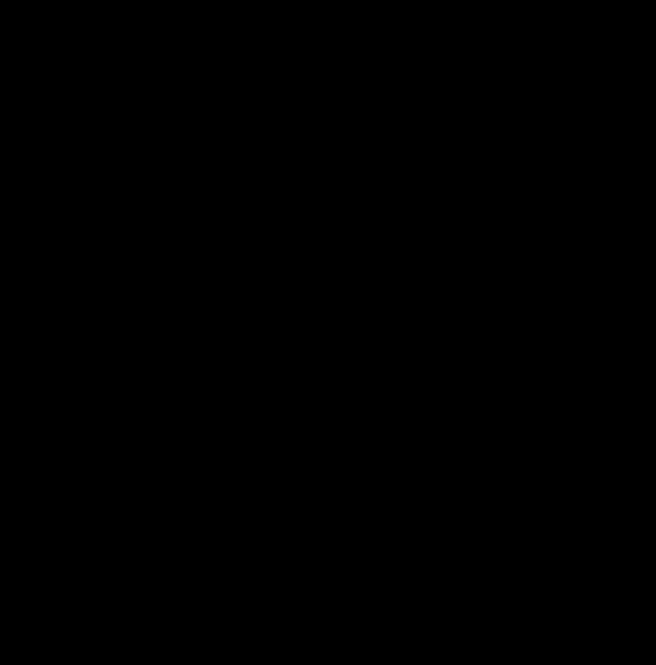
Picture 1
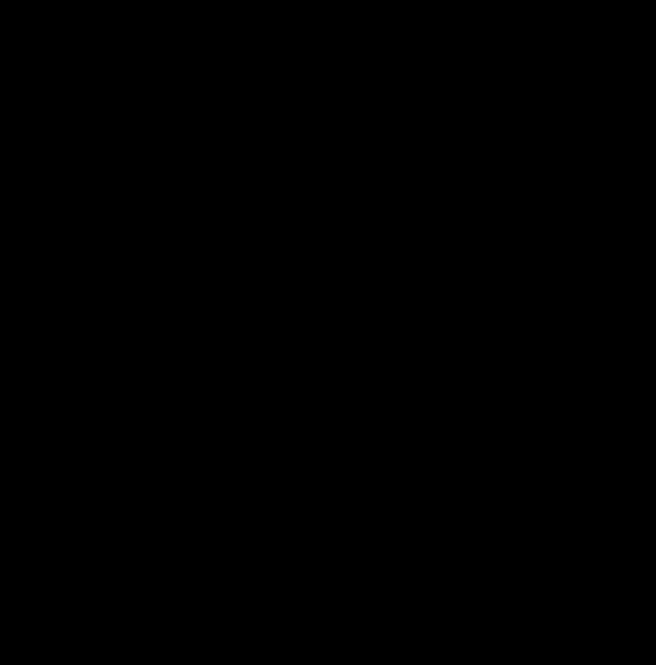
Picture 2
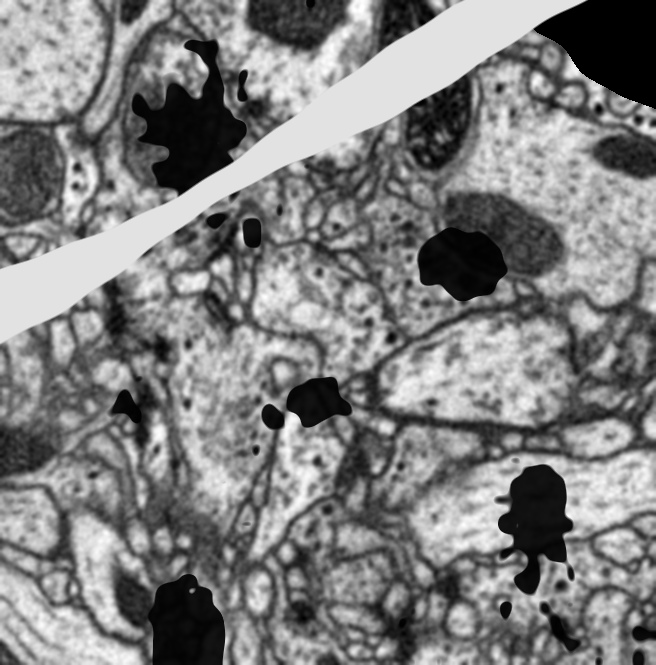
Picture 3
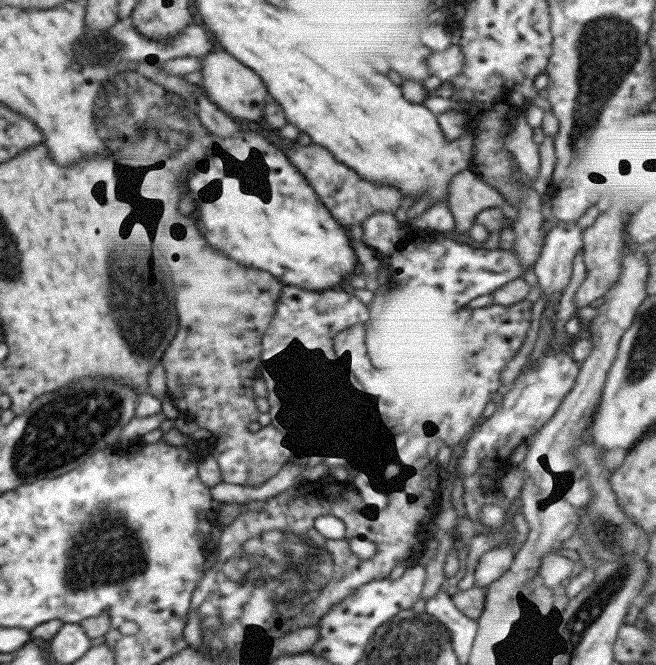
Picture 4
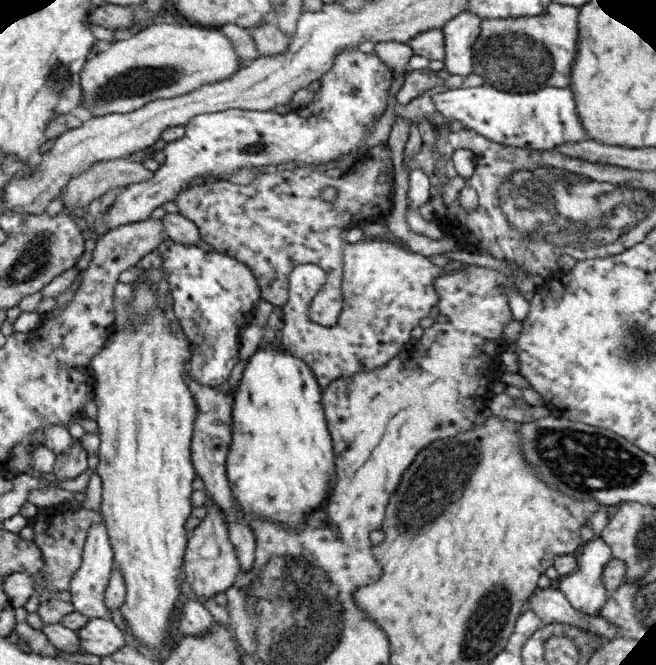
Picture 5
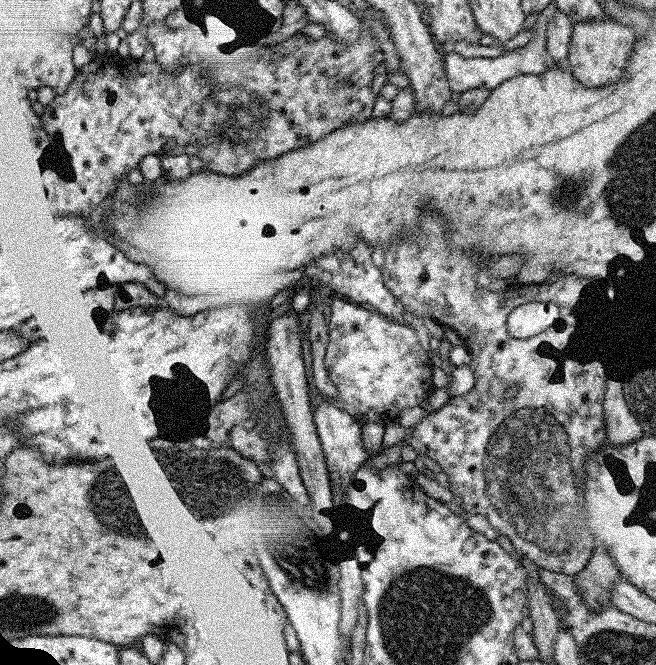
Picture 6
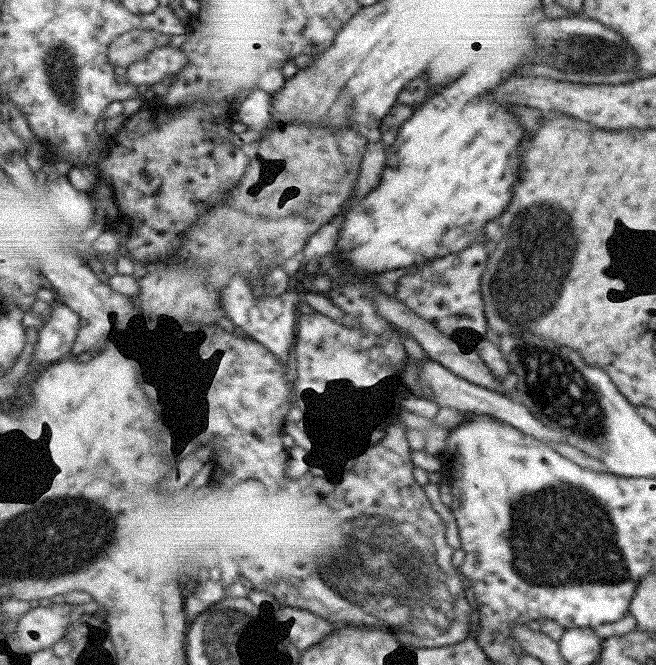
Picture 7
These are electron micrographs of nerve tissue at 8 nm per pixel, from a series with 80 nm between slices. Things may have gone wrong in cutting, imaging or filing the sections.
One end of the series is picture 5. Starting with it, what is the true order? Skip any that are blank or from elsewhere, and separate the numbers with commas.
5, 4, 3, 7, 6

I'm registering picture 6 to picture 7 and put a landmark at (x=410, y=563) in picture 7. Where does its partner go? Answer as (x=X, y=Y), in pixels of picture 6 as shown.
(x=519, y=497)

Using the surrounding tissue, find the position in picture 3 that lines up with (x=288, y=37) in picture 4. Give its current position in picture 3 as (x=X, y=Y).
(x=591, y=509)

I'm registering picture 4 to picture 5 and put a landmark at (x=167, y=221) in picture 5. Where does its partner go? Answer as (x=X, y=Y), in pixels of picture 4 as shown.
(x=519, y=289)

